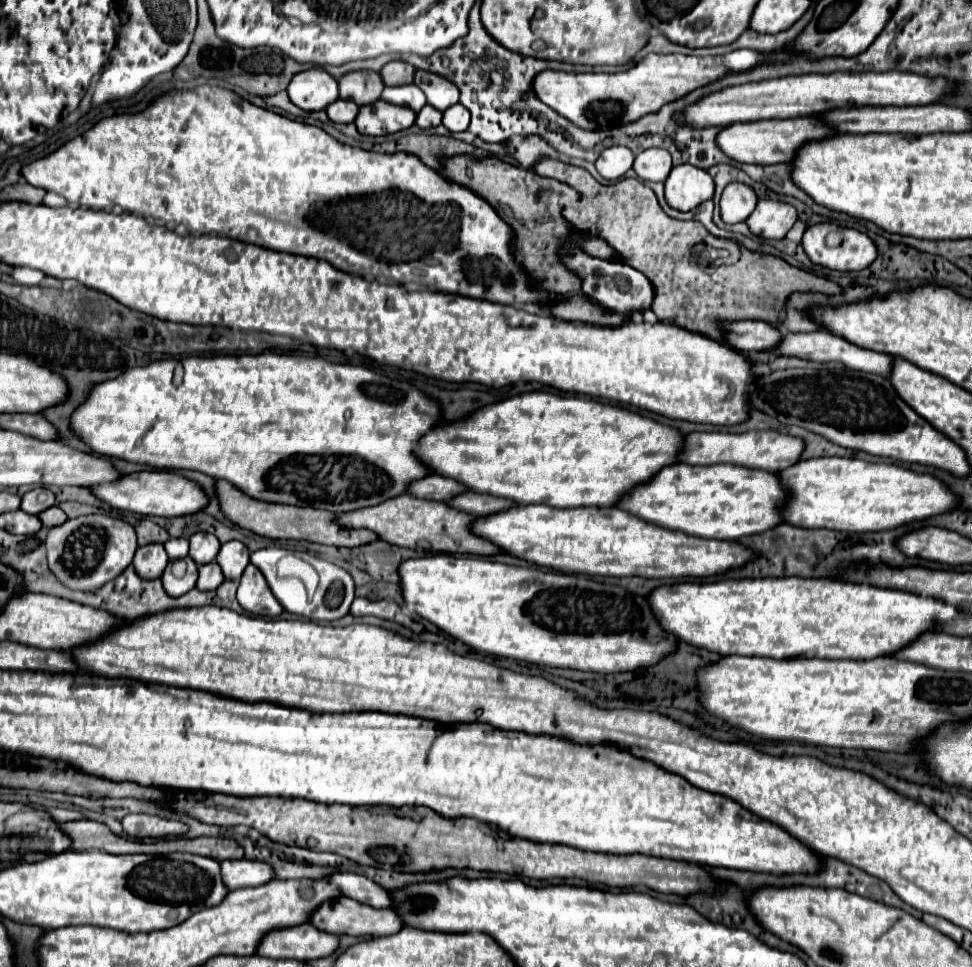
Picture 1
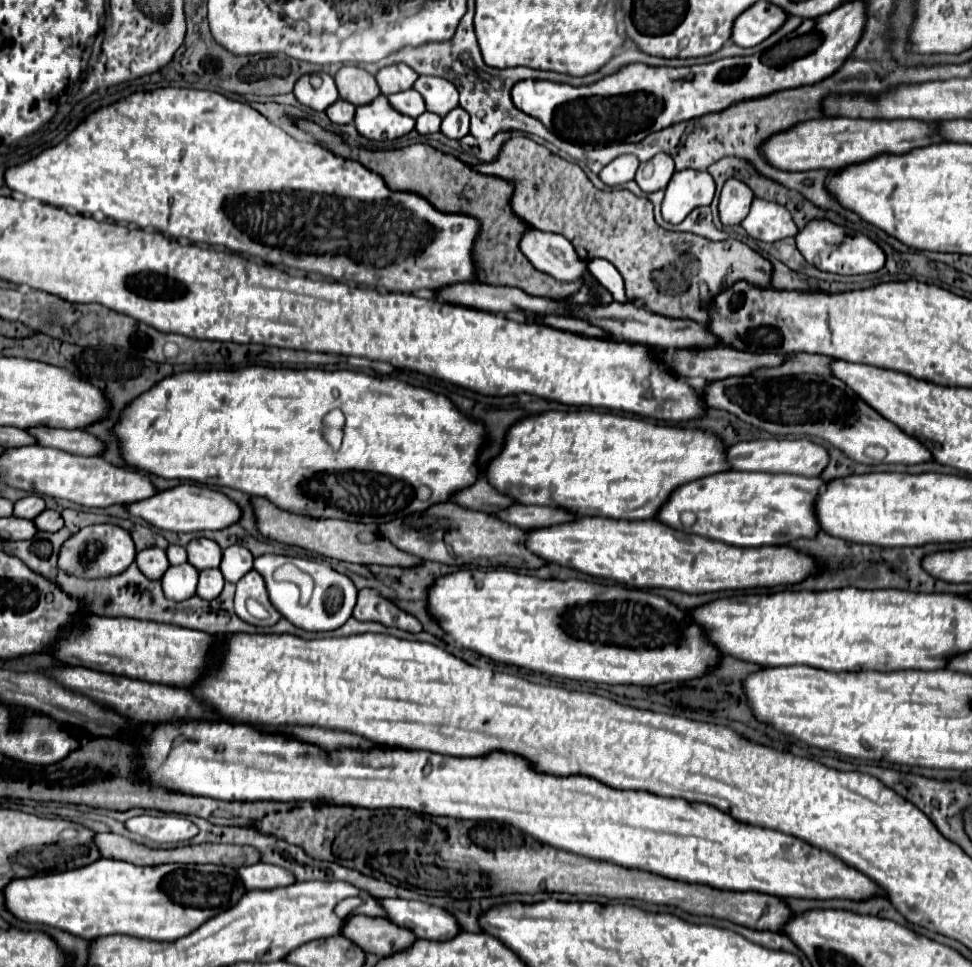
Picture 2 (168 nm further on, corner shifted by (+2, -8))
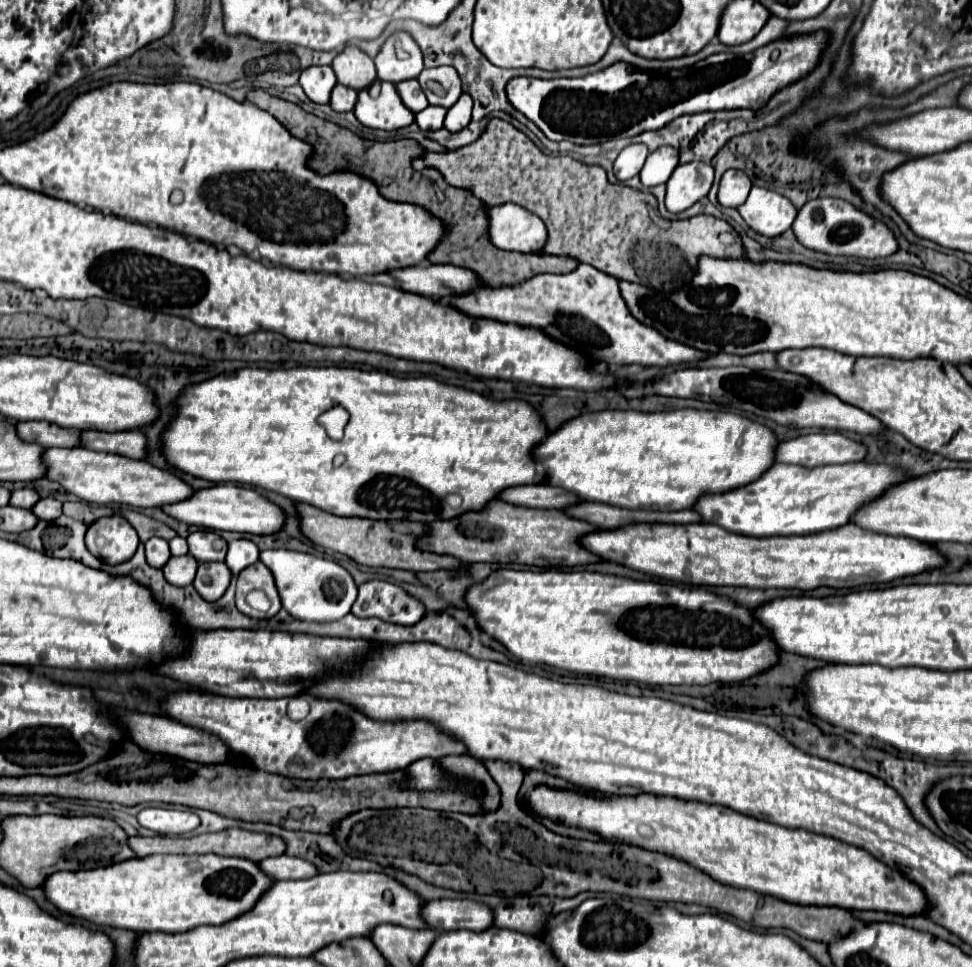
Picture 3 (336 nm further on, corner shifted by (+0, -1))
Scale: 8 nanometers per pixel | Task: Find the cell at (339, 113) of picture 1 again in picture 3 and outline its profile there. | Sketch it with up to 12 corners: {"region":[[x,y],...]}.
{"region":[[336,85],[330,107],[338,113],[352,111],[358,93]]}

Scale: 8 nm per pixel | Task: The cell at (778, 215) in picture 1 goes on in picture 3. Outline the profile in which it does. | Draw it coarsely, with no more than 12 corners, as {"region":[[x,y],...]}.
{"region":[[752,187],[738,211],[750,229],[776,237],[798,215],[776,191]]}

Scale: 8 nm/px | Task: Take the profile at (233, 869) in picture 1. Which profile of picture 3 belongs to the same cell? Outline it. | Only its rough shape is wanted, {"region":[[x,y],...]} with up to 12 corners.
{"region":[[290,855],[264,859],[258,867],[276,881],[308,879],[312,863]]}

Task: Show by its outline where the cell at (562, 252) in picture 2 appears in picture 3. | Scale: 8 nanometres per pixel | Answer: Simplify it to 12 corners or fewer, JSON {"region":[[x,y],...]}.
{"region":[[520,205],[490,207],[490,239],[506,251],[540,253],[548,231]]}

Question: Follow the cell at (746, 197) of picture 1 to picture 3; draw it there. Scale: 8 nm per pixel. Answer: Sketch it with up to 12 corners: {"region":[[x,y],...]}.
{"region":[[728,169],[720,181],[722,207],[740,207],[752,183],[742,171]]}

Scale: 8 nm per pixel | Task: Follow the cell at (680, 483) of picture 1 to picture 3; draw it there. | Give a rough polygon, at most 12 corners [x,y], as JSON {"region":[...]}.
{"region":[[774,463],[692,511],[740,535],[846,525],[894,467]]}

